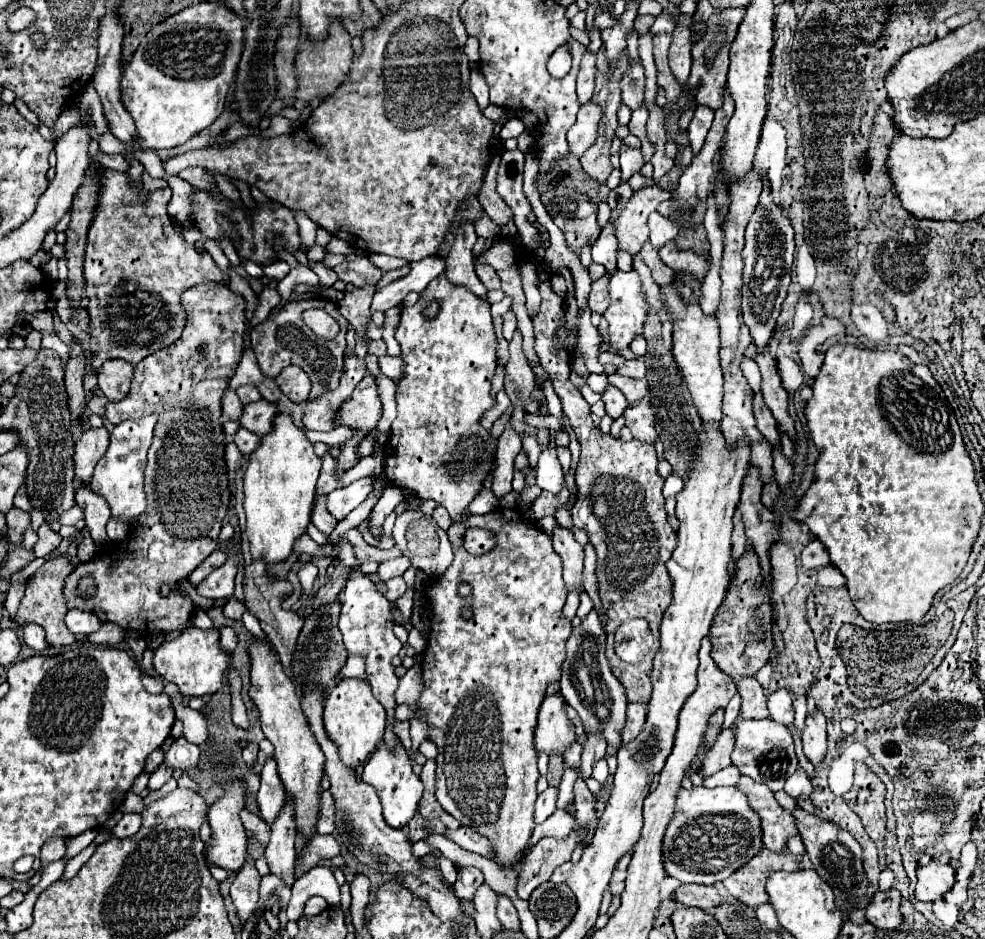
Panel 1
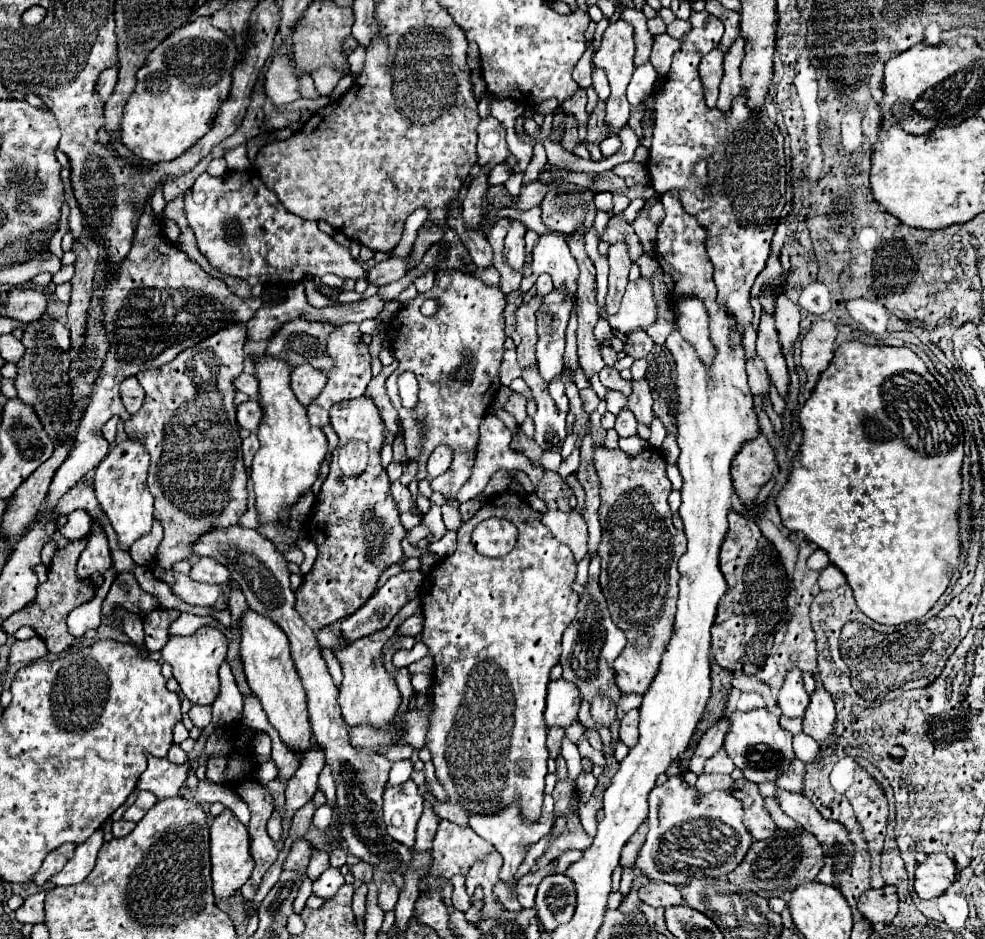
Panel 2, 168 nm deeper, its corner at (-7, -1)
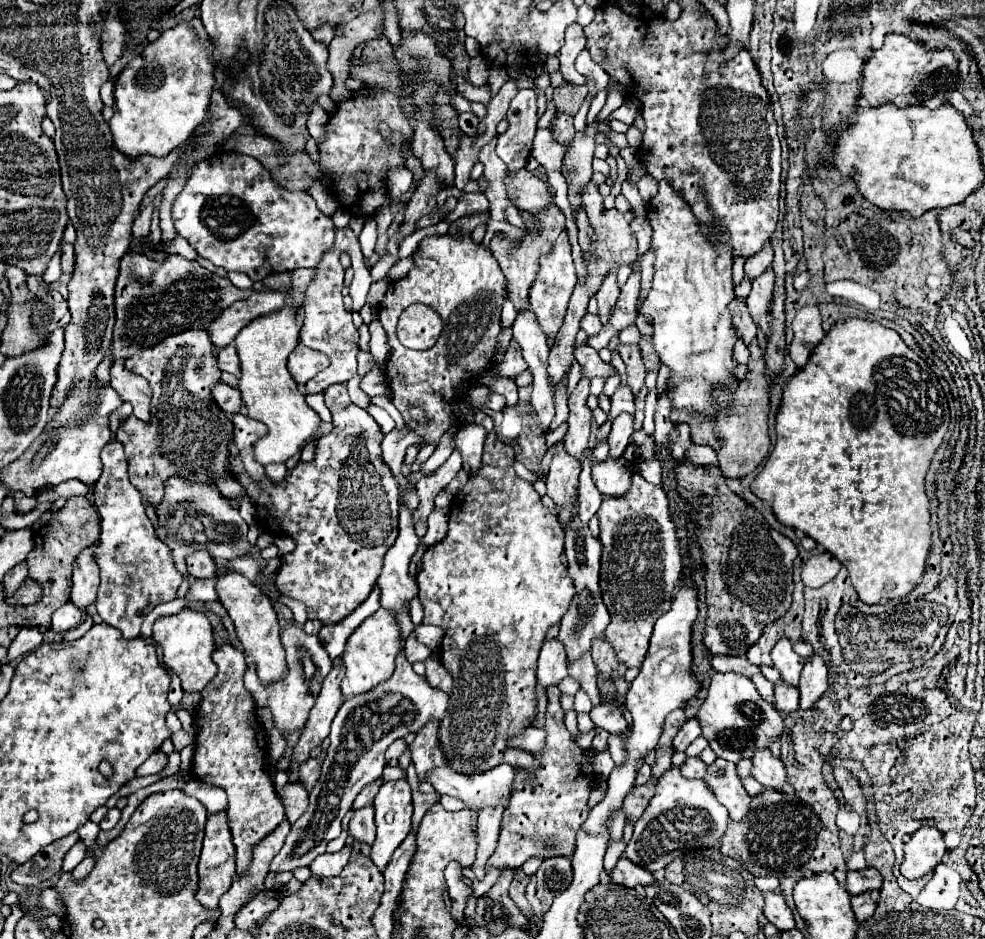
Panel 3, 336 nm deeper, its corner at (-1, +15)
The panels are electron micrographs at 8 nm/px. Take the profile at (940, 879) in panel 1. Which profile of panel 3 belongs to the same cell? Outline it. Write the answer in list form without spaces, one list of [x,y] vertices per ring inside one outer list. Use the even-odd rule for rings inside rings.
[[[933,826],[919,828],[911,840],[905,844],[905,858],[901,862],[901,874],[907,880],[921,878],[935,870],[937,864],[941,864],[943,854],[947,852],[943,834]]]

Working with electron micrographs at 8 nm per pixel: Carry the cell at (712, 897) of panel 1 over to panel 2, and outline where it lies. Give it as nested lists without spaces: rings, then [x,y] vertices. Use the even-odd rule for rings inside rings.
[[[651,882],[647,884],[647,888],[641,888],[639,898],[649,904],[649,906],[661,906],[661,908],[671,908],[671,906],[679,906],[683,904],[683,894],[681,894],[683,886],[675,886],[675,884],[665,884],[665,882]]]

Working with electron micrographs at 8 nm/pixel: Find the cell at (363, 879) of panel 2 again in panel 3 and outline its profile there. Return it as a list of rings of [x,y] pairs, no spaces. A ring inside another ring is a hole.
[[[369,802],[367,806],[355,810],[351,822],[349,822],[349,832],[355,840],[373,844],[375,840],[375,822],[373,822],[373,804]]]

